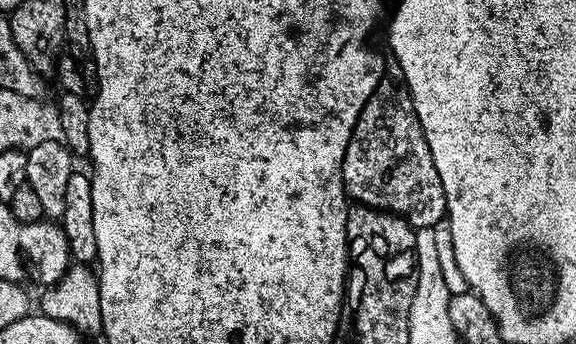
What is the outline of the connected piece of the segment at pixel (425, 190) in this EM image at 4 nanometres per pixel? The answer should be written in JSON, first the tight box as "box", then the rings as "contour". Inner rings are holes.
{"box":[342,102,448,228],"contour":[[[376,102],[376,110],[366,110],[363,107],[360,119],[356,121],[364,126],[364,130],[380,122],[380,126],[384,126],[384,134],[380,134],[380,142],[376,142],[372,134],[364,134],[364,130],[354,128],[356,138],[350,136],[350,144],[342,160],[344,193],[353,203],[370,206],[374,210],[386,210],[389,214],[398,214],[414,228],[439,227],[448,213],[446,192],[442,192],[442,180],[438,176],[438,168],[434,168],[434,156],[430,156],[430,148],[420,130],[419,122],[416,121],[414,108],[405,104],[400,110],[380,110],[380,104],[381,102]]]}

